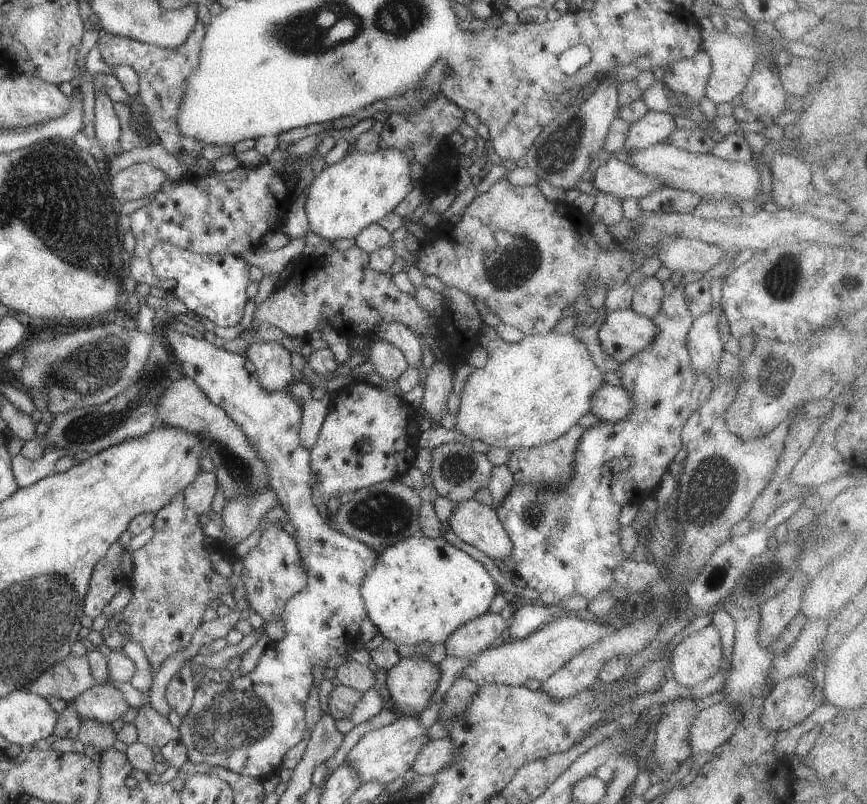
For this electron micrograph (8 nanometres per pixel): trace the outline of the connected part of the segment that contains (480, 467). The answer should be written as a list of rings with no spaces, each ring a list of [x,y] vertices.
[[[458,441],[442,443],[431,450],[431,455],[429,474],[432,477],[432,484],[440,496],[457,504],[472,499],[478,489],[489,486],[493,464],[488,460],[486,453],[474,451],[470,444]]]

